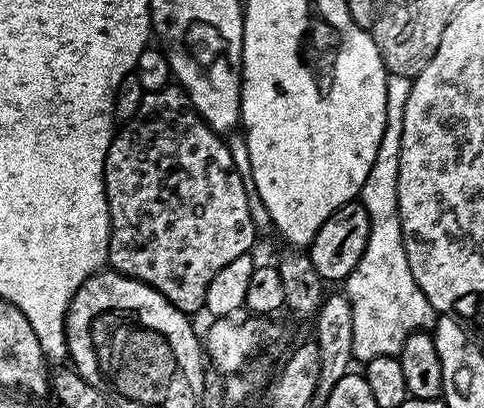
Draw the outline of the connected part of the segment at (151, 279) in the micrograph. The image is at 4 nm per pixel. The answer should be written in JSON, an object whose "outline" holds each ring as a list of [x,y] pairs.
{"outline":[[[176,84],[147,91],[133,118],[113,133],[104,161],[104,191],[112,225],[108,230],[107,265],[117,274],[145,282],[189,316],[204,310],[210,280],[230,260],[249,253],[258,236],[227,141],[206,125]]]}

